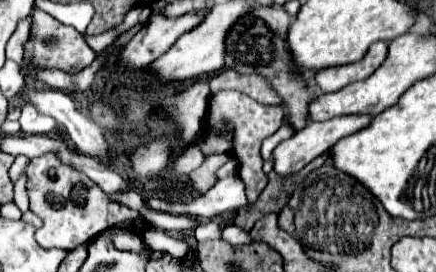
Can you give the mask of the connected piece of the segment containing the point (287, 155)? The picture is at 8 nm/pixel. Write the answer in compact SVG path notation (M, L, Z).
M339 116L339 118L331 118L325 122L307 122L307 126L303 130L299 130L299 134L293 134L291 138L283 140L275 150L273 150L273 170L279 176L291 176L295 172L299 172L305 164L309 164L311 160L315 160L317 156L321 156L323 152L327 152L335 142L339 142L341 138L369 126L371 116Z

